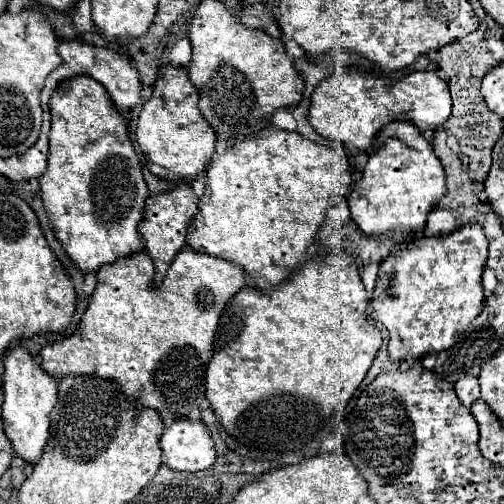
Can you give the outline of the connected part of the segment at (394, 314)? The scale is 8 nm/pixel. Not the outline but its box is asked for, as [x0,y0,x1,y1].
[371,224,487,362]

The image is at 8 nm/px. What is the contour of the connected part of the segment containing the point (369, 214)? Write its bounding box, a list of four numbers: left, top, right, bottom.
[347,120,445,236]

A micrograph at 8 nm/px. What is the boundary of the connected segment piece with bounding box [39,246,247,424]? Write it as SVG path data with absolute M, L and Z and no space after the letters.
M183 246L177 252L165 274L163 286L153 284L153 260L145 250L119 258L115 264L109 264L97 272L97 288L75 332L55 344L47 344L39 352L41 366L53 378L63 378L67 374L113 378L121 384L121 390L127 396L135 396L143 402L143 406L155 408L165 424L171 424L171 420L179 416L199 418L199 400L205 398L205 368L213 354L219 316L227 300L245 284L247 278L239 264L189 250L189 246Z

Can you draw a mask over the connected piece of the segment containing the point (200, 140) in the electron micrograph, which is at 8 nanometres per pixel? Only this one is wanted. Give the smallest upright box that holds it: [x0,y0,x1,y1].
[137,66,215,180]

